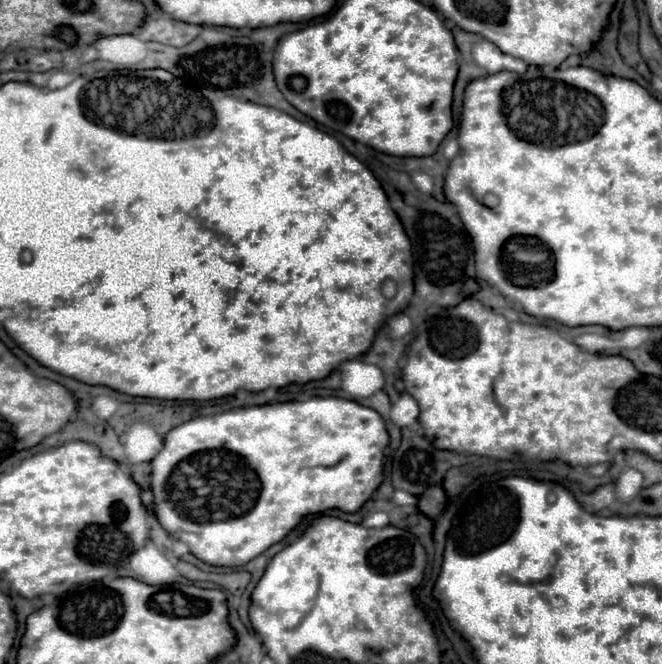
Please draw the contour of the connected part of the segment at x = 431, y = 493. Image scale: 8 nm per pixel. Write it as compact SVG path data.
M441 486L427 488L427 492L423 492L417 498L417 508L429 518L437 518L443 512L443 506L445 506L445 492Z

